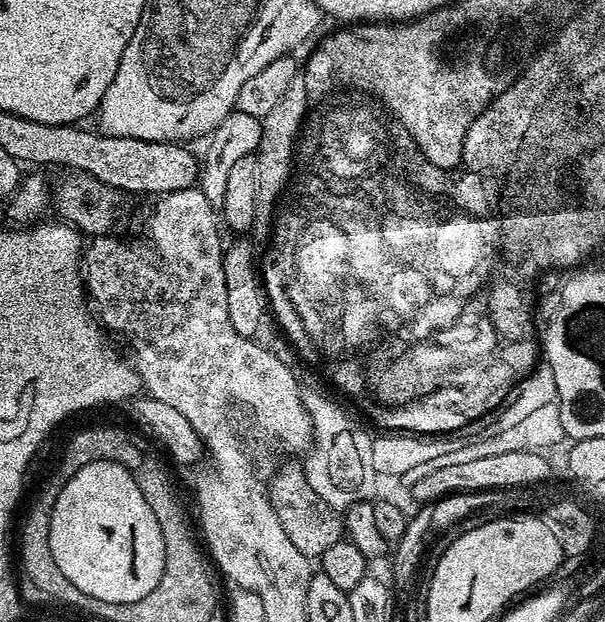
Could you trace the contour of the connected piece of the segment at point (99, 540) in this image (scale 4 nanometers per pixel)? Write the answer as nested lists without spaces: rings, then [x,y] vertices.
[[[96,460],[90,464],[82,464],[80,470],[63,486],[63,490],[59,490],[59,498],[55,498],[55,506],[51,510],[51,534],[49,537],[55,566],[59,566],[59,570],[63,570],[63,578],[67,578],[67,582],[71,582],[71,586],[83,590],[83,594],[87,594],[91,598],[99,598],[100,601],[113,603],[139,602],[143,598],[147,598],[147,594],[151,594],[151,590],[155,590],[155,586],[159,586],[159,578],[163,578],[165,551],[159,522],[155,522],[155,514],[152,512],[151,506],[147,506],[147,498],[143,498],[143,490],[139,490],[133,475],[114,460]]]

